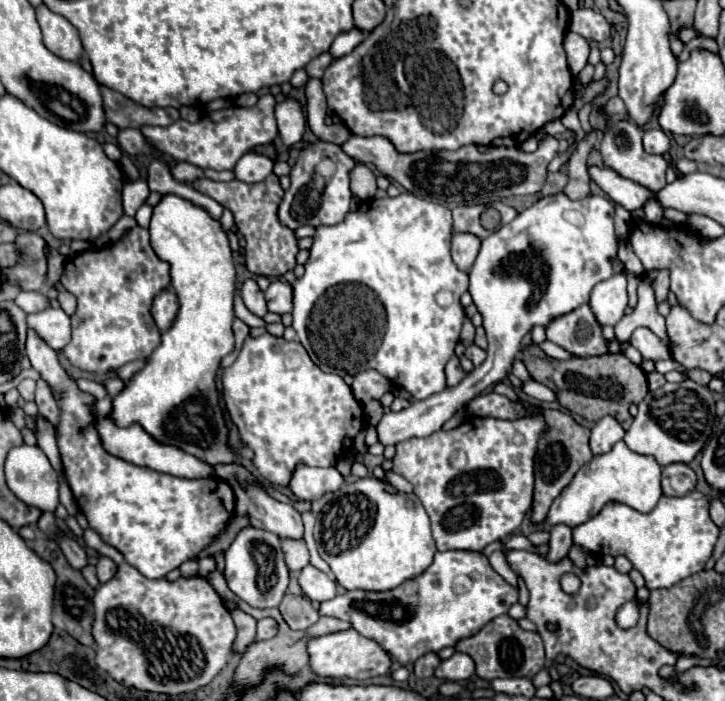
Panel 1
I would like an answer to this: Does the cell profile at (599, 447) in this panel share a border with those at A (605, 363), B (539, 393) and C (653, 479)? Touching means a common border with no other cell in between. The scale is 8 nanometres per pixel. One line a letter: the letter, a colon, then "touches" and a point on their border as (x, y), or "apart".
A: touches (606, 415)
B: apart
C: touches (610, 449)

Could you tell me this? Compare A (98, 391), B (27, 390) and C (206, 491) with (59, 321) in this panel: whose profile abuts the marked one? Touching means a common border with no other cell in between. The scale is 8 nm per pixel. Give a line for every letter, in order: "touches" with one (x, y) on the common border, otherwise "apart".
A: apart
B: apart
C: touches (43, 341)

